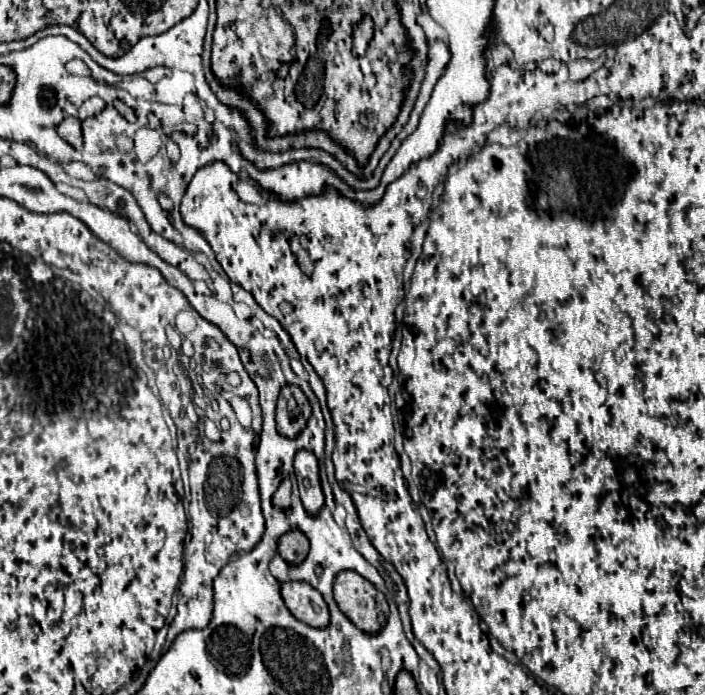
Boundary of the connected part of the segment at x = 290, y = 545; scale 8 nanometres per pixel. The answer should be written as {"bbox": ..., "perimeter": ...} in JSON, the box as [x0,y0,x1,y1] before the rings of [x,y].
{"bbox":[278,529,310,563],"perimeter":[[[292,529],[292,531],[284,533],[278,541],[278,553],[284,557],[286,563],[304,561],[304,557],[308,555],[308,549],[310,549],[308,537],[298,529]]]}

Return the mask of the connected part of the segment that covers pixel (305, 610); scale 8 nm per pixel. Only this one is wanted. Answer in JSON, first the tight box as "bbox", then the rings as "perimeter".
{"bbox":[280,581,328,627],"perimeter":[[[284,581],[280,583],[280,591],[286,607],[296,619],[304,621],[310,627],[328,625],[328,605],[312,585],[306,581]]]}

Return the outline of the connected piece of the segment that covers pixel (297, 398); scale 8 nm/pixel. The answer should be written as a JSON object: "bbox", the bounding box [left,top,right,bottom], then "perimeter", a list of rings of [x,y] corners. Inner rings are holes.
{"bbox":[276,385,310,437],"perimeter":[[[284,385],[278,397],[276,407],[276,423],[278,433],[286,437],[296,437],[310,417],[310,403],[304,391],[298,385]]]}

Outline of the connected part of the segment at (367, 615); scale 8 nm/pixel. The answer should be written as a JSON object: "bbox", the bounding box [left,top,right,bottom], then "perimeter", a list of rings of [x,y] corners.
{"bbox":[334,571,388,633],"perimeter":[[[342,571],[336,575],[334,601],[340,611],[366,633],[380,631],[388,619],[388,603],[384,593],[354,571]]]}

